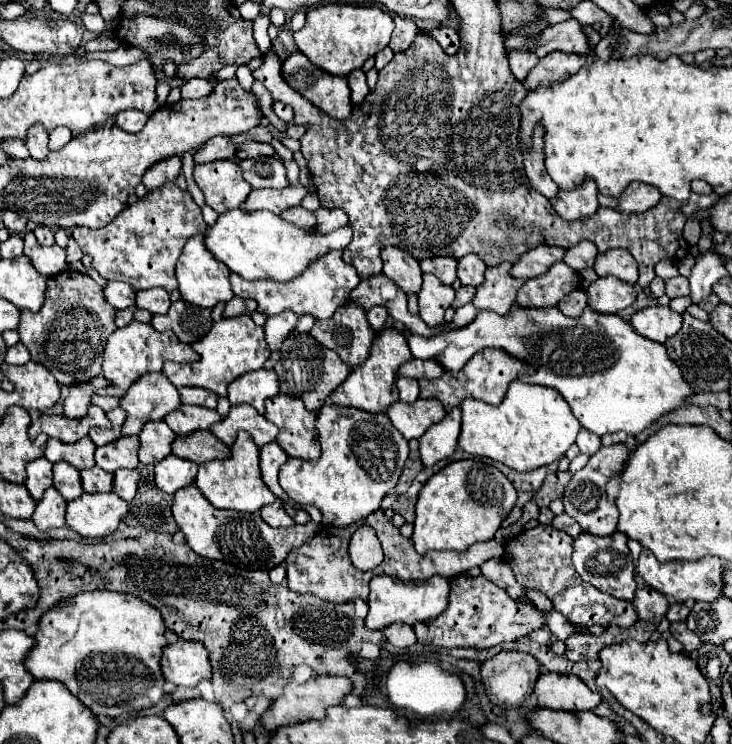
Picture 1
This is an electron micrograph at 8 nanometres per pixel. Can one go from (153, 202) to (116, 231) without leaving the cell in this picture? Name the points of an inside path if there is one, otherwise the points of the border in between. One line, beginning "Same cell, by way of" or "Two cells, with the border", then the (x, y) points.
Same cell, by way of (118, 233)

